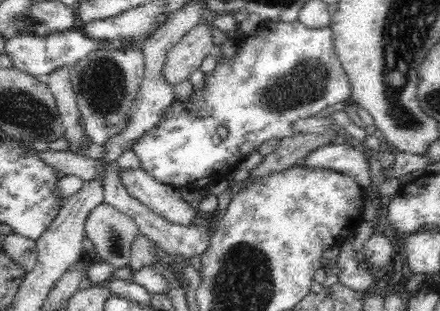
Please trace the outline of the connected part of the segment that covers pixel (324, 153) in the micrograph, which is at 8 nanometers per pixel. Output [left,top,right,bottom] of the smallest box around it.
[299,144,371,190]

